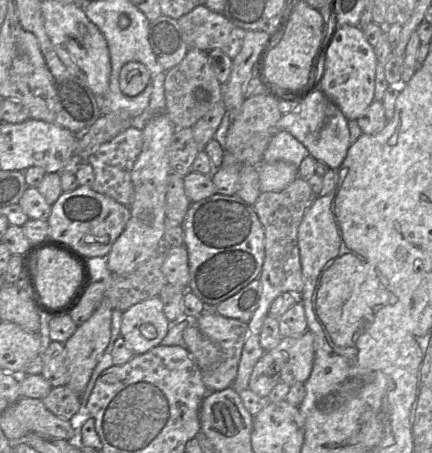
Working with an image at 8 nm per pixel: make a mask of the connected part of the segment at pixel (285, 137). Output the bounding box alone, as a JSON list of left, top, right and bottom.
[262,131,309,167]

